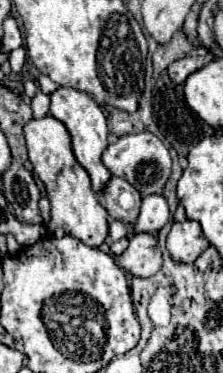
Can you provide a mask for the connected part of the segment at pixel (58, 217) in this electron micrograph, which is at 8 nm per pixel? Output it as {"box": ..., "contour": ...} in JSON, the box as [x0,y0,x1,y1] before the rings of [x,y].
{"box":[23,113,109,247],"contour":[[[47,113],[41,119],[33,117],[29,123],[25,123],[23,133],[27,139],[27,151],[29,151],[29,161],[33,163],[33,171],[45,183],[47,197],[51,201],[51,221],[47,225],[49,233],[53,233],[55,237],[73,235],[89,247],[99,247],[109,235],[107,227],[109,215],[105,207],[101,207],[97,193],[93,193],[91,189],[89,173],[77,163],[73,155],[67,127],[59,119],[53,119],[53,115]]]}

